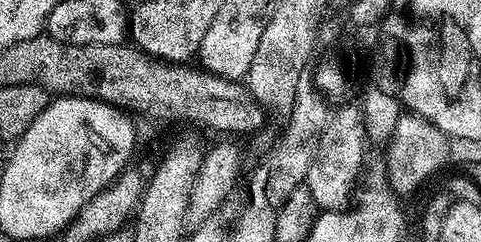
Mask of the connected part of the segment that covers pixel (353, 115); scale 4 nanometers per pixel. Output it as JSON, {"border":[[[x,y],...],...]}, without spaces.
{"border":[[[357,106],[333,112],[320,137],[314,160],[308,169],[308,177],[304,181],[305,187],[312,193],[315,205],[322,211],[341,211],[351,206],[350,194],[362,171],[366,139],[368,140],[368,128]]]}

